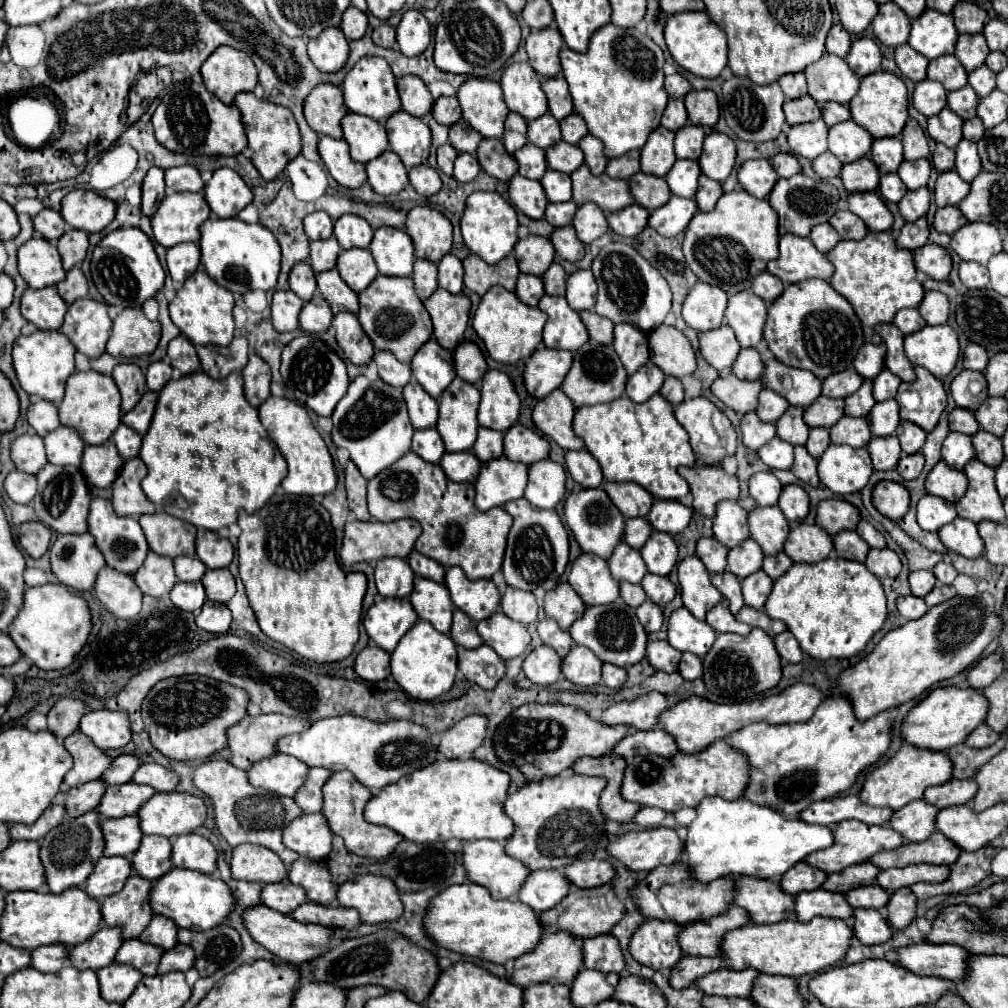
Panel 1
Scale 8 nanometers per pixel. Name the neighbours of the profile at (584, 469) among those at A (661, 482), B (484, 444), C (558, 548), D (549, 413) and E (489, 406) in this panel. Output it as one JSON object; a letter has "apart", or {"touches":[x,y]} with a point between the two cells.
{"A":{"touches":[597,461]},"B":"apart","C":"apart","D":{"touches":[576,449]},"E":"apart"}

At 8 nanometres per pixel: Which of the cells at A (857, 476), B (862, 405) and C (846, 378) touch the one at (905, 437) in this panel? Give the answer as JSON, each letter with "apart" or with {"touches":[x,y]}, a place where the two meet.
{"A":"apart","B":"apart","C":"apart"}

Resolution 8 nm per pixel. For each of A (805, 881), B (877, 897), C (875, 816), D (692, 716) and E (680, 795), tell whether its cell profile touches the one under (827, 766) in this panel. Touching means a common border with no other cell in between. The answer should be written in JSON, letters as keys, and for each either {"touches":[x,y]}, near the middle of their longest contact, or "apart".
{"A":"apart","B":"apart","C":{"touches":[816,801]},"D":{"touches":[777,723]},"E":{"touches":[748,763]}}

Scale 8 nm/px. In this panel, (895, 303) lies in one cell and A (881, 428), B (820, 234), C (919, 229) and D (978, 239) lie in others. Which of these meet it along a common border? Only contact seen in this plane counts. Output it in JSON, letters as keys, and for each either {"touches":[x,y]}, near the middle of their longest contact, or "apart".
{"A":"apart","B":{"touches":[833,247]},"C":{"touches":[900,247]},"D":"apart"}

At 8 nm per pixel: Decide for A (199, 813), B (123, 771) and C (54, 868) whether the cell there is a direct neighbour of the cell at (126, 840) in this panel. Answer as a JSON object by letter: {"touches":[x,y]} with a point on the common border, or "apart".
{"A":{"touches":[139,825]},"B":"apart","C":{"touches":[103,835]}}

